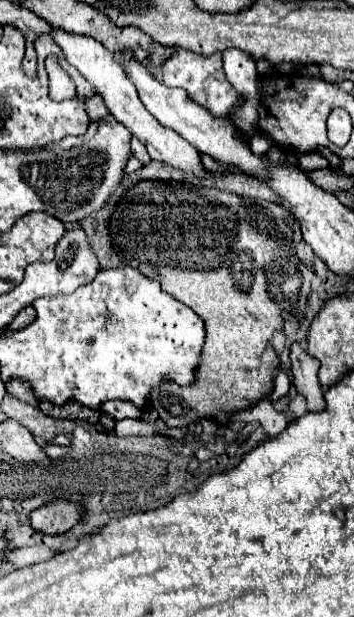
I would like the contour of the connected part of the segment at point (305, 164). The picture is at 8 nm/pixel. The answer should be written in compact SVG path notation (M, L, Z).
M311 153L311 155L303 155L303 157L299 157L299 165L301 165L301 169L305 169L305 171L313 171L313 169L325 169L325 167L329 167L327 159L325 159L323 155L319 155L319 153Z

